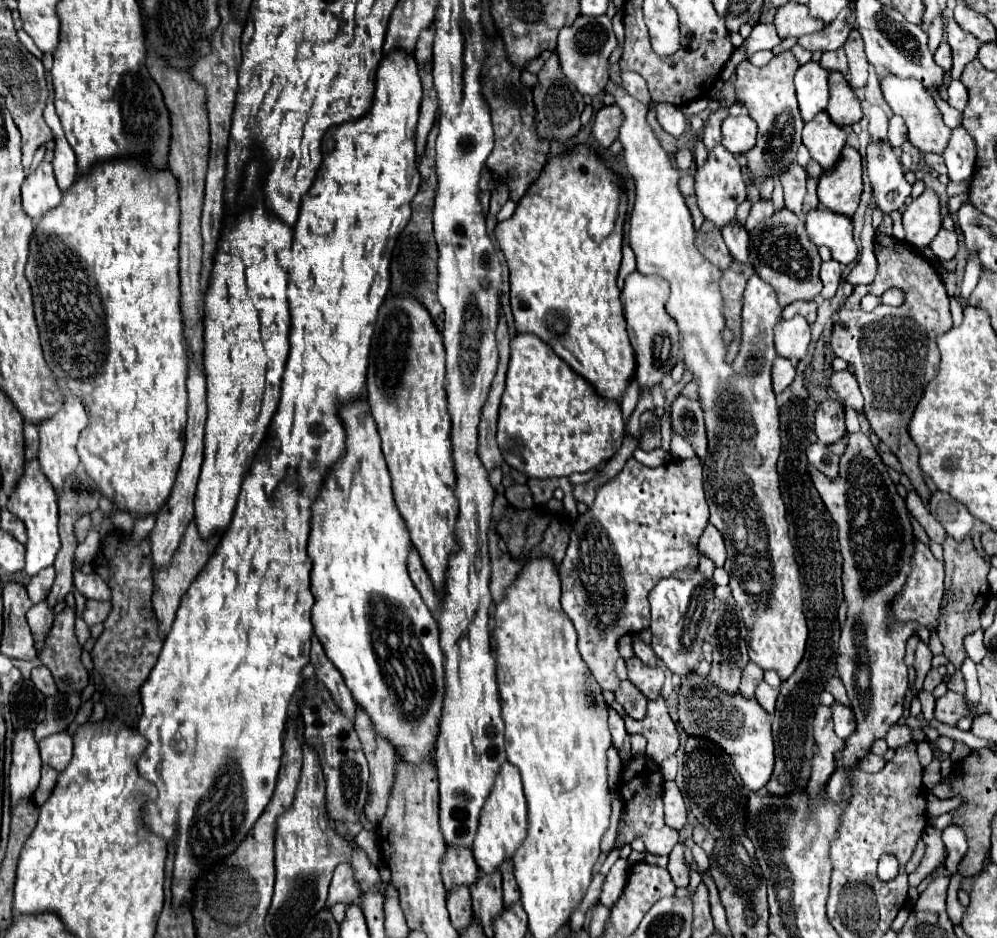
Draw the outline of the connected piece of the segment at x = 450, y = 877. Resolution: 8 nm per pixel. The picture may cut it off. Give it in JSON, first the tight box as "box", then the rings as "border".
{"box":[442,847,478,891],"border":[[[448,847],[446,857],[442,861],[442,877],[448,891],[456,891],[460,887],[472,887],[478,881],[478,865],[470,849],[452,849]]]}

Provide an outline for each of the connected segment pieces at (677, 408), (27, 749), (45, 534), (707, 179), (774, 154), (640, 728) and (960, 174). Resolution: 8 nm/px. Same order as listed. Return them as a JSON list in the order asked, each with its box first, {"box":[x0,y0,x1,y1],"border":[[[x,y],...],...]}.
[{"box":[672,395,708,459],"border":[[[680,395],[672,405],[672,425],[678,431],[678,435],[682,435],[686,441],[692,443],[700,459],[708,457],[706,425],[698,401],[690,401]]]},{"box":[10,729,40,805],"border":[[[30,729],[18,731],[12,745],[12,767],[10,767],[10,799],[18,805],[24,799],[32,799],[40,783],[40,753]]]},{"box":[8,461,60,577],"border":[[[30,461],[24,467],[24,475],[18,481],[18,487],[14,489],[12,497],[8,499],[8,511],[14,513],[24,525],[26,525],[26,575],[34,577],[42,569],[50,567],[54,563],[54,557],[60,549],[58,539],[58,497],[50,485],[50,481],[44,477],[44,473],[38,467],[38,461]]]},{"box":[696,145,746,229],"border":[[[718,145],[714,151],[708,153],[708,161],[696,173],[696,197],[704,217],[714,225],[718,225],[718,229],[730,225],[736,219],[738,205],[746,201],[746,183],[742,179],[742,169],[736,163],[734,155],[726,151],[722,145]]]},{"box":[736,51,804,187],"border":[[[790,51],[776,55],[766,67],[754,67],[750,61],[742,61],[736,69],[736,95],[742,105],[746,105],[748,115],[758,123],[758,143],[744,153],[748,159],[748,179],[760,187],[766,179],[778,179],[794,161],[798,147],[802,145],[800,133],[804,121],[798,111],[796,93],[794,93],[794,73],[798,61]]]},{"box":[628,697,678,765],"border":[[[662,697],[648,703],[648,713],[642,721],[628,719],[628,733],[640,733],[646,737],[646,757],[656,761],[658,765],[678,750],[678,729],[670,719],[668,707]]]},{"box":[942,127,976,183],"border":[[[956,127],[952,131],[952,137],[948,141],[946,153],[942,153],[948,177],[952,183],[968,183],[974,173],[974,161],[976,161],[976,147],[972,137],[964,131],[964,127]]]}]

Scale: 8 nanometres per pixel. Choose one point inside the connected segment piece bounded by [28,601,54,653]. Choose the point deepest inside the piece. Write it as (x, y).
(40, 616)

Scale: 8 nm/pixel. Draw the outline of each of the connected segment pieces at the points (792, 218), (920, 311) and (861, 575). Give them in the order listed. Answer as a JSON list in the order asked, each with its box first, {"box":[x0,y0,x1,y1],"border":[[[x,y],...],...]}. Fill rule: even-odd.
[{"box":[750,209,822,307],"border":[[[788,209],[774,213],[770,219],[762,221],[754,233],[750,233],[750,259],[756,273],[776,289],[780,307],[794,301],[810,301],[822,291],[822,281],[818,277],[822,263],[818,247],[810,241],[802,219]]]},{"box":[832,233,952,503],"border":[[[876,233],[874,253],[878,259],[878,275],[870,285],[858,285],[854,293],[838,311],[838,323],[832,331],[832,351],[856,369],[856,379],[864,395],[864,415],[868,417],[874,433],[884,441],[898,457],[904,473],[910,477],[918,495],[928,503],[928,487],[918,467],[918,447],[908,435],[908,421],[916,403],[922,397],[928,381],[938,373],[940,353],[936,337],[952,327],[950,301],[938,271],[906,243]],[[900,287],[904,291],[904,303],[900,307],[878,305],[872,313],[860,309],[860,299],[872,289]]]},{"box":[810,431,930,769],"border":[[[856,431],[848,435],[848,445],[840,461],[840,473],[834,481],[830,481],[826,475],[817,469],[810,469],[810,477],[814,487],[818,489],[826,509],[830,511],[834,523],[838,525],[838,541],[842,547],[842,559],[844,559],[844,601],[848,605],[848,617],[842,627],[840,647],[838,647],[838,675],[848,691],[848,697],[854,705],[856,713],[856,733],[846,739],[846,749],[836,755],[836,767],[854,769],[856,761],[862,759],[870,745],[884,737],[888,727],[894,725],[902,713],[904,713],[904,697],[908,691],[908,667],[904,663],[904,649],[910,635],[917,634],[923,641],[929,641],[930,632],[918,621],[898,621],[892,613],[892,603],[898,591],[906,585],[906,577],[912,569],[912,555],[916,547],[910,515],[906,509],[904,499],[898,495],[894,481],[888,475],[888,467],[882,461],[878,449],[870,443],[870,439]]]}]

